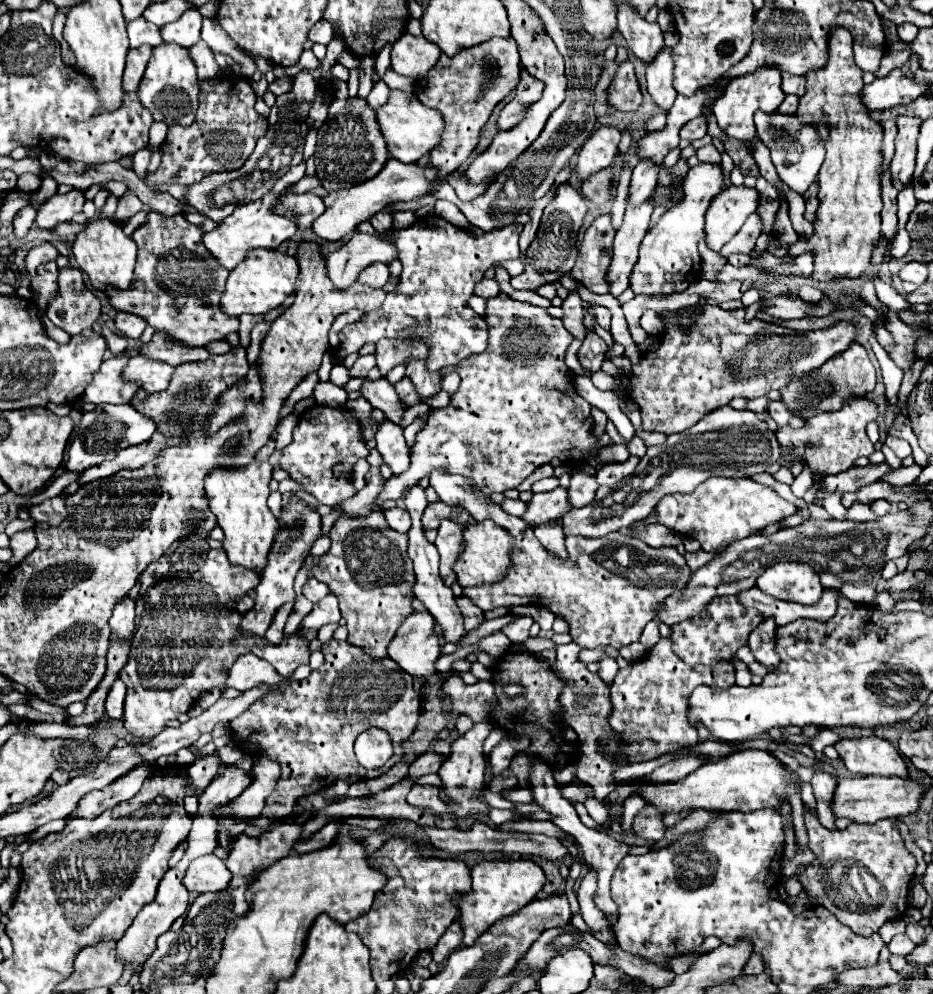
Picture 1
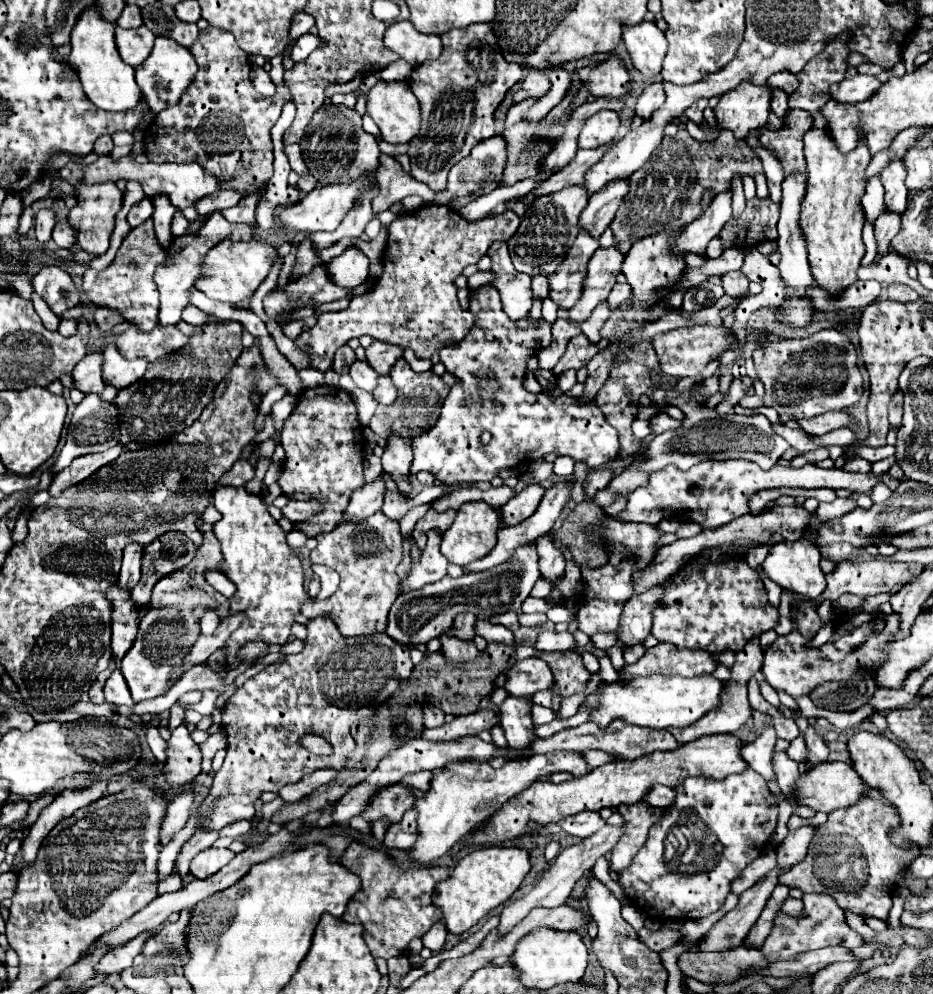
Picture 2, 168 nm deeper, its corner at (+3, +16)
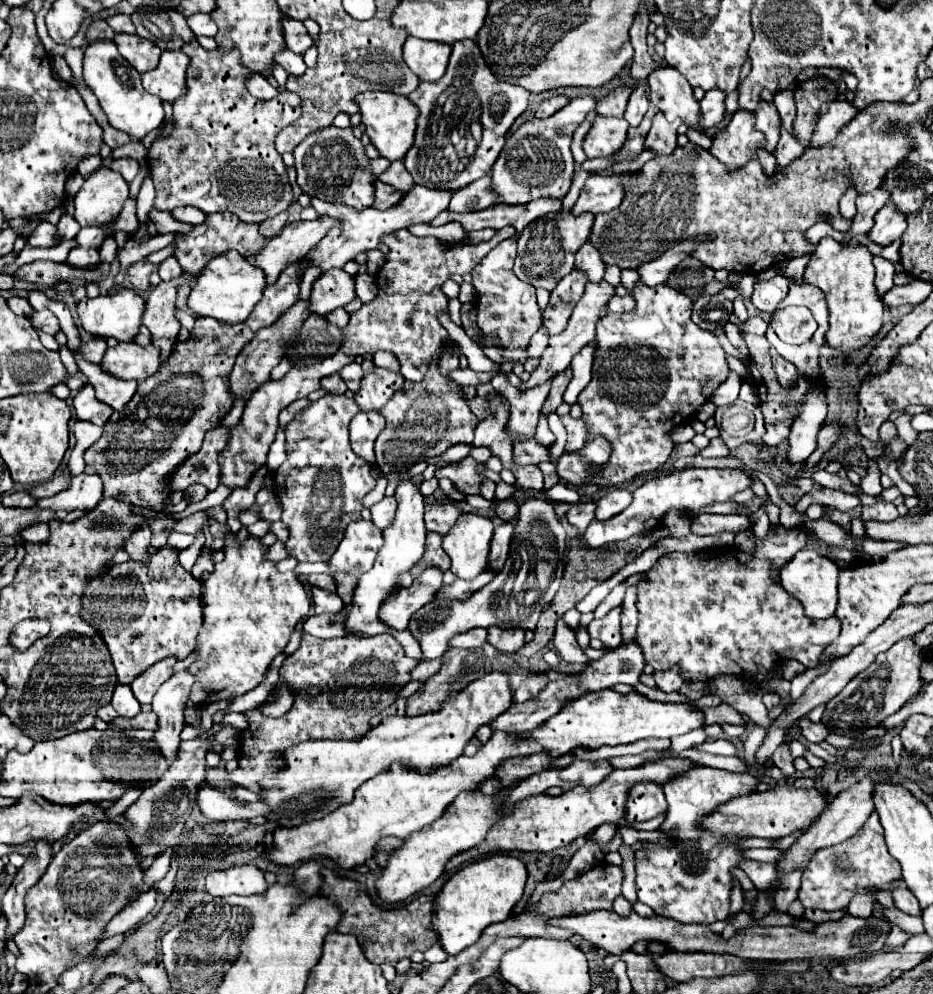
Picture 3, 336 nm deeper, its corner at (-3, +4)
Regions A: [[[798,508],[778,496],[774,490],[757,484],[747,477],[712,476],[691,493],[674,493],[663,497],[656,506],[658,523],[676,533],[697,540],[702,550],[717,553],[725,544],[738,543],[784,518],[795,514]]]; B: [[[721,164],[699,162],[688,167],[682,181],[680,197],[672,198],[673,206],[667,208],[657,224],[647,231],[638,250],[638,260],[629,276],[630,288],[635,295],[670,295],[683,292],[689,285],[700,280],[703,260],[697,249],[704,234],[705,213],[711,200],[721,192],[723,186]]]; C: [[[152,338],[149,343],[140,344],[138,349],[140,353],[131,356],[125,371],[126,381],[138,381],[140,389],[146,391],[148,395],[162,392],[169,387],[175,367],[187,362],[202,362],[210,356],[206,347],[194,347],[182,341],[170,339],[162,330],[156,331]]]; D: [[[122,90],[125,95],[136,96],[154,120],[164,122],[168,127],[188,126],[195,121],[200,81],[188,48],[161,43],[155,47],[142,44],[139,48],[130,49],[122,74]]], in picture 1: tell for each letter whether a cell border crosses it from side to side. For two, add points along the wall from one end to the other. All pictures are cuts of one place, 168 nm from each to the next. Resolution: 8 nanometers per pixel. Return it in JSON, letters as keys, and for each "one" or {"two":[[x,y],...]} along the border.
{"A":"one","B":"one","C":{"two":[[139,353],[166,361],[174,367]]},"D":{"two":[[152,47],[150,58],[146,63],[139,82],[138,90],[133,94]]}}

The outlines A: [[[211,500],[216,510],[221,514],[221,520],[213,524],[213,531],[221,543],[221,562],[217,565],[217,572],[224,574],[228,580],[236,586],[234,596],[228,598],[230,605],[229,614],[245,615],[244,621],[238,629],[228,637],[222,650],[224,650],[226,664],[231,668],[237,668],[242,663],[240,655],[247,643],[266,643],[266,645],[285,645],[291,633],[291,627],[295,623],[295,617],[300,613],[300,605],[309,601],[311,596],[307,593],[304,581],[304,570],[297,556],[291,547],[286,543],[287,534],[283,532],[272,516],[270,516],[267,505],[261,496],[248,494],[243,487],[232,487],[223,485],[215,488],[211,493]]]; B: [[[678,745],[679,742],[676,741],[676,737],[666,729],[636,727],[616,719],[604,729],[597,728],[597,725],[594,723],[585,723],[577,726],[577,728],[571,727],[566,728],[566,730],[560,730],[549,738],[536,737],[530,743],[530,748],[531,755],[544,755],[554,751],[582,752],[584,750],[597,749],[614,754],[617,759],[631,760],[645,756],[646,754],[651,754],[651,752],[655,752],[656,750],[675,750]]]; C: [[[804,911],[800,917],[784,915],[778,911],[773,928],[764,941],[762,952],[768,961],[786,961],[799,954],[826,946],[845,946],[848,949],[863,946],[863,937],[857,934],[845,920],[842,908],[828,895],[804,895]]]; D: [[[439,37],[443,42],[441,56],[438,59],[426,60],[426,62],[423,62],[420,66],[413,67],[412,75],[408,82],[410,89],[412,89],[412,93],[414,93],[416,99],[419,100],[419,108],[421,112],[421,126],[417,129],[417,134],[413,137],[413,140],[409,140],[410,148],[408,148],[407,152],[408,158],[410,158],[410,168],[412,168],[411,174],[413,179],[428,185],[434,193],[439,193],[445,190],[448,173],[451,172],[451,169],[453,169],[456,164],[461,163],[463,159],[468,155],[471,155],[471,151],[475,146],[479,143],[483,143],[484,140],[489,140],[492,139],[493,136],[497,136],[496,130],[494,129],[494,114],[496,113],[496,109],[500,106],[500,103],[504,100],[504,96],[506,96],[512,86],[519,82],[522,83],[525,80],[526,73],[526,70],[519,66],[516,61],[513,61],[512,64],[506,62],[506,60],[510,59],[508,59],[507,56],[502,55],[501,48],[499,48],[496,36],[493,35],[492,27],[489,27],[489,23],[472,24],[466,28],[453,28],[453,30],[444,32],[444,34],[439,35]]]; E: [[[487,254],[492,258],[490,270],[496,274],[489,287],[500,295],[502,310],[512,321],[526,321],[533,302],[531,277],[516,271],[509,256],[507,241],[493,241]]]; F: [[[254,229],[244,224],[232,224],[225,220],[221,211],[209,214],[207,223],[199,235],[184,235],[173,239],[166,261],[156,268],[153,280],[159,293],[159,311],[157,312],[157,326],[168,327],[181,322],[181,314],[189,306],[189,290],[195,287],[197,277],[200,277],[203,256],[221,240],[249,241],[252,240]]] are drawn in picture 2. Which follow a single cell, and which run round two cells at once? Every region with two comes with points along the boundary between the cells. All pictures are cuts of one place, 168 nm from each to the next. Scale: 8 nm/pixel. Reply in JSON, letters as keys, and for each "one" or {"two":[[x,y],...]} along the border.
{"A":"one","B":"one","C":"one","D":"one","E":"one","F":"one"}

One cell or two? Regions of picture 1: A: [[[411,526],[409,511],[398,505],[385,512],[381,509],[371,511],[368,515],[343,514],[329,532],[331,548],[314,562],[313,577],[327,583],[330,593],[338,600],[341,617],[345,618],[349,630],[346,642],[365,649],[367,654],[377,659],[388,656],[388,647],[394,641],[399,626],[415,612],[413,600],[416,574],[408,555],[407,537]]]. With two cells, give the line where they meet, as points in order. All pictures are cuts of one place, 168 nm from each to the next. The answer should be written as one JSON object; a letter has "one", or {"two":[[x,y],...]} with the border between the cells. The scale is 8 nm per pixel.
{"A":{"two":[[384,512],[383,515],[386,523],[392,529],[406,533]]}}

